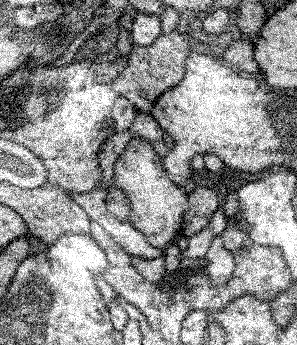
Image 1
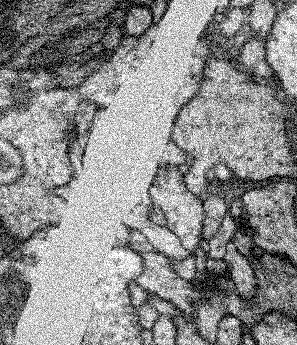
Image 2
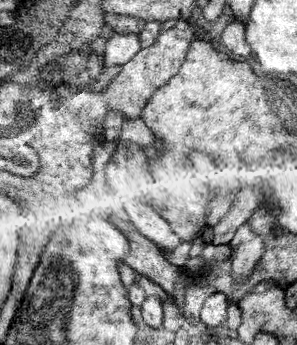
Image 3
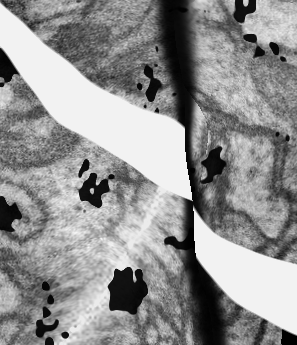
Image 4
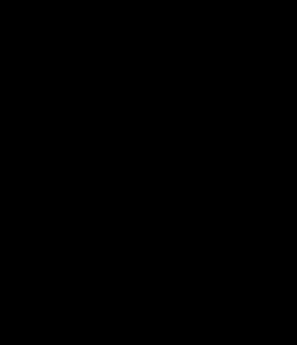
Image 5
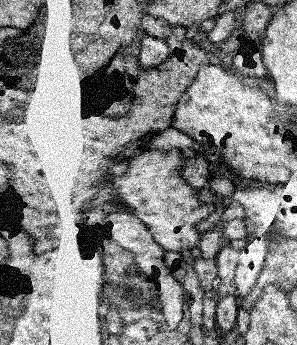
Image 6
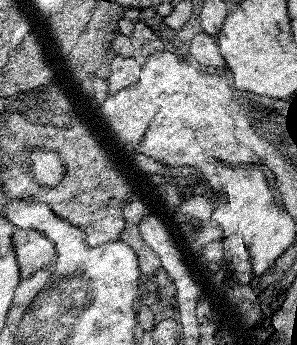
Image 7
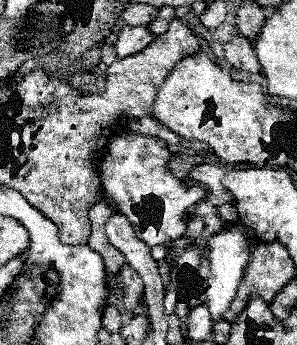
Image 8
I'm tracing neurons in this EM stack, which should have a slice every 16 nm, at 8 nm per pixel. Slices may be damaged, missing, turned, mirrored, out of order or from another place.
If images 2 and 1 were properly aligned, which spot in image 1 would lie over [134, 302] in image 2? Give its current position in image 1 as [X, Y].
[105, 299]

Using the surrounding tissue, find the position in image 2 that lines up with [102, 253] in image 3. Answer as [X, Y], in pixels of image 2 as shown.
[116, 279]

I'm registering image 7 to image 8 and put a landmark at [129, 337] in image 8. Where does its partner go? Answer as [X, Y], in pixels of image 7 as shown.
[160, 339]

